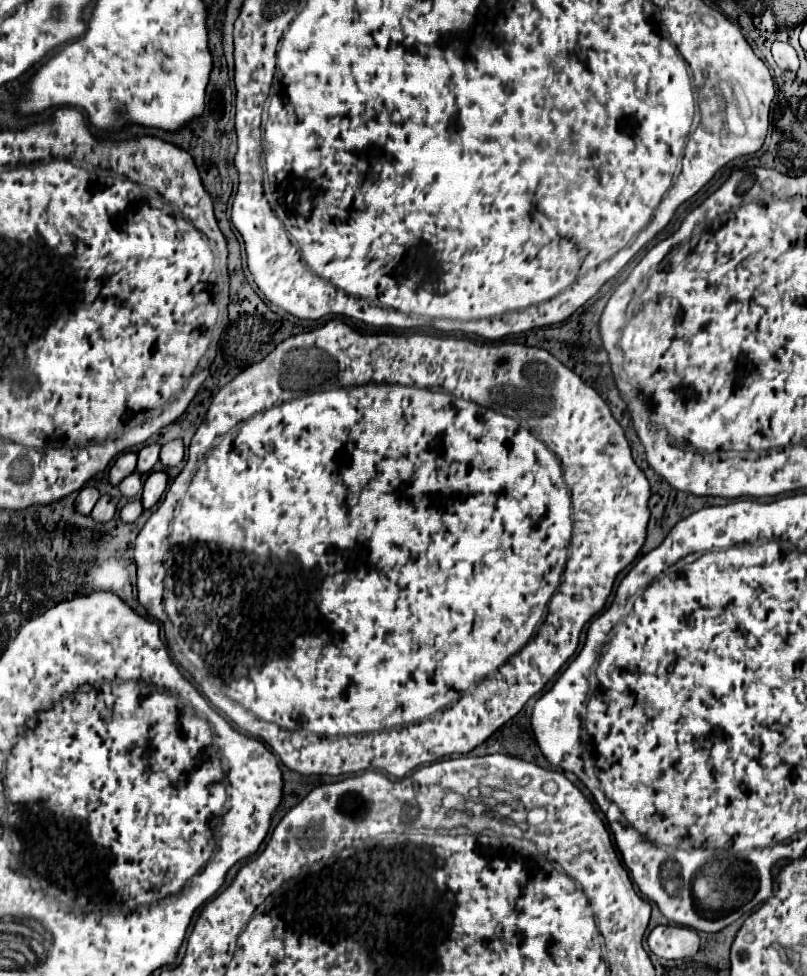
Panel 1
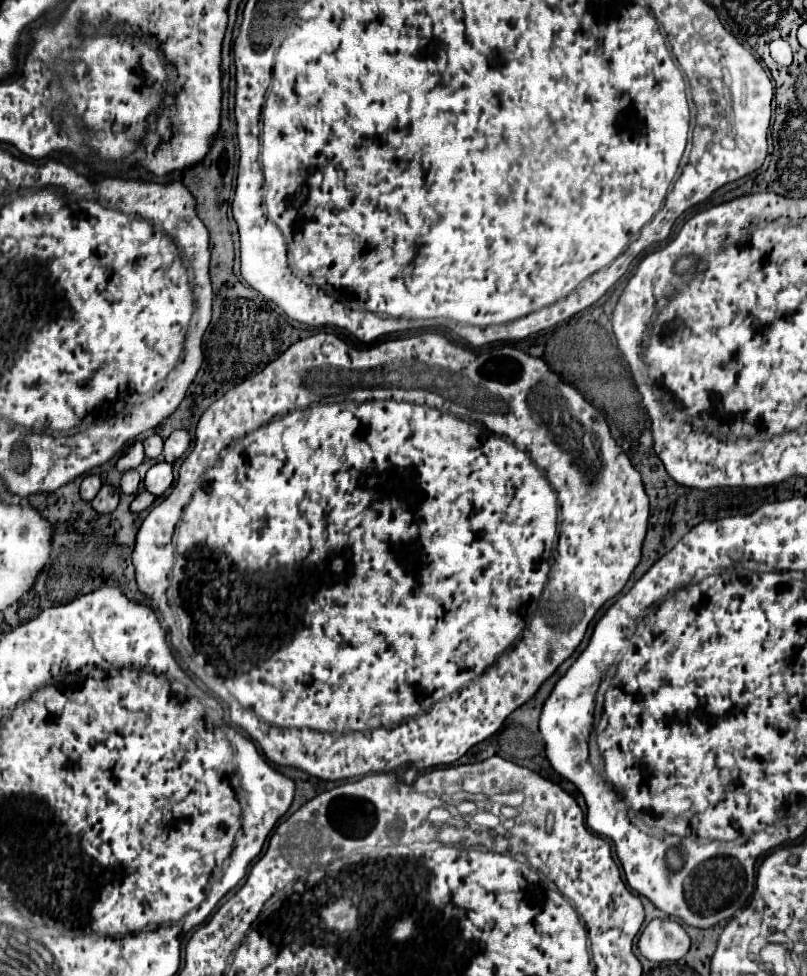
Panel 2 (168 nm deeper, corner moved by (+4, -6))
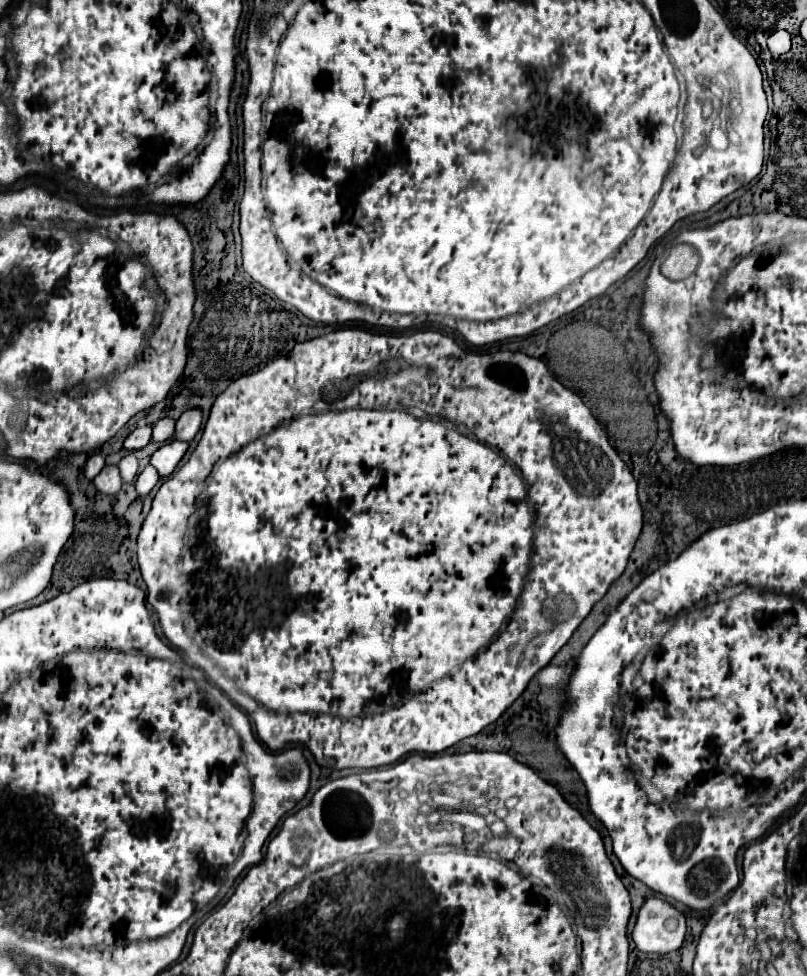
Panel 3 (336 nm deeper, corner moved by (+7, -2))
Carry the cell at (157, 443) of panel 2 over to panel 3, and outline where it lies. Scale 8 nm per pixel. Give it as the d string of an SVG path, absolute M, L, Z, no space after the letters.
M161 418L157 424L153 424L153 442L171 440L173 432L175 432L175 420L173 418Z

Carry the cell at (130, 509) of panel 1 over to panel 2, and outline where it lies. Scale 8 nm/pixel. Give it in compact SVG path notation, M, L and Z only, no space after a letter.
M140 490L140 492L136 492L136 496L134 496L132 504L130 504L130 512L138 514L138 512L146 510L154 500L156 500L156 496L152 496L152 494L146 492L146 490Z

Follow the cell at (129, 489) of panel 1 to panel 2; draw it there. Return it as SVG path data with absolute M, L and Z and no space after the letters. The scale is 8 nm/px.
M136 470L124 472L124 476L120 480L120 490L124 494L134 494L138 488L140 488L140 476L138 476L138 472Z

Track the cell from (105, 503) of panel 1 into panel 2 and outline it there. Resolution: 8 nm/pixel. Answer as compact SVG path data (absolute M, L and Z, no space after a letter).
M106 484L106 486L100 488L98 496L92 500L92 508L96 512L100 512L100 514L108 514L108 512L114 512L116 510L118 500L120 500L120 492L114 486Z

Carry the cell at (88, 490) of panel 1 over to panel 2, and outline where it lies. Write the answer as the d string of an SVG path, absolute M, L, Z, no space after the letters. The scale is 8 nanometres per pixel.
M86 476L84 480L82 480L82 486L80 486L80 496L82 496L82 500L92 500L96 494L98 494L98 490L100 490L100 478L98 476Z

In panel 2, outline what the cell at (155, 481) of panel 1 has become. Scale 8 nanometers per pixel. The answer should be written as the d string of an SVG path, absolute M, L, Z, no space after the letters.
M158 462L148 470L148 474L144 478L144 488L148 492L152 492L154 496L162 496L170 488L172 480L174 480L172 466L166 462Z

